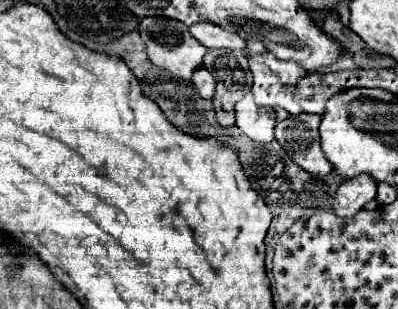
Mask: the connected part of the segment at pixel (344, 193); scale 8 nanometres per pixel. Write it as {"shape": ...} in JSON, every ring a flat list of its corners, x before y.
{"shape":[[356,176,354,180,344,180,338,186,332,198,332,210,336,216,348,218,362,210,364,204,374,198,376,198,374,180,370,180,370,176]]}

